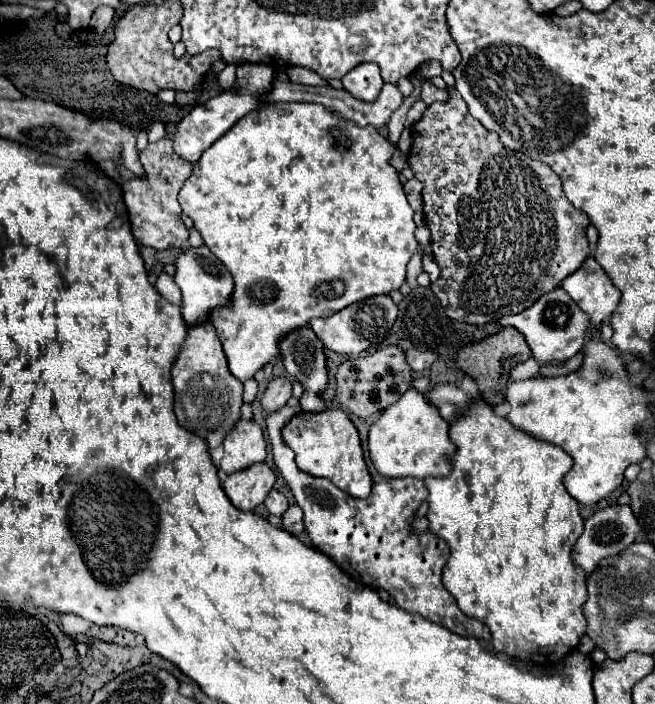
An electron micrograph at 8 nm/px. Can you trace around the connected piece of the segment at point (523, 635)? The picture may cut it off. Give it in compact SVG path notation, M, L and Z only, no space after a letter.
M483 401L473 403L471 411L467 411L463 417L459 417L451 425L449 437L453 439L453 443L457 447L455 453L451 455L451 473L447 477L425 477L423 479L425 487L429 491L429 495L427 495L427 503L429 503L429 511L427 511L429 531L435 533L439 539L443 539L449 545L449 549L451 549L451 557L449 557L449 561L443 567L443 585L455 597L459 609L467 617L479 619L479 621L483 621L489 627L491 643L493 643L493 647L497 651L507 653L509 657L521 659L521 661L523 659L529 659L529 661L535 661L535 663L561 661L565 655L569 655L577 647L579 637L587 629L585 615L583 615L581 607L585 605L585 599L589 597L587 595L587 587L585 587L585 573L581 569L577 569L573 565L573 561L571 561L573 547L575 547L575 543L577 543L577 539L581 537L581 531L583 531L583 519L579 515L579 505L577 505L577 501L573 501L569 497L569 493L563 487L563 475L571 469L573 461L571 461L571 457L563 449L521 433L519 429L509 425L507 419L497 417L493 413L493 409L487 403L483 403Z

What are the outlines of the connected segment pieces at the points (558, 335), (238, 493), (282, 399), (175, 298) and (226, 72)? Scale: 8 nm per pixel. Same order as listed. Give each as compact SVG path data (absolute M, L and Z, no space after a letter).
M557 287L551 293L545 293L529 309L525 309L517 315L499 319L499 323L503 327L511 325L511 327L519 329L525 335L525 339L533 351L533 357L543 363L565 363L575 353L579 353L593 335L591 319L577 307L577 303L573 303L573 299L561 287Z
M255 463L247 469L235 471L223 483L223 491L229 501L241 511L253 511L261 505L275 483L275 473L267 463Z
M275 377L269 381L269 387L261 397L261 405L267 411L277 411L287 403L289 397L291 397L291 381L287 377Z
M161 273L161 275L157 277L155 289L157 289L169 303L173 303L173 305L181 305L181 291L179 291L179 287L175 285L175 281L173 281L171 275Z
M227 65L227 67L219 73L219 83L221 83L221 87L223 87L225 91L231 91L231 89L233 89L233 83L235 83L235 69L237 69L237 67Z

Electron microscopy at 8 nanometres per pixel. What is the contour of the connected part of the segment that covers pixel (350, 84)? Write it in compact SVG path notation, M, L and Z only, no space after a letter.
M361 63L353 71L349 71L341 79L341 83L343 83L345 91L349 91L349 95L353 95L355 99L359 99L363 103L375 101L383 87L383 79L381 79L379 67L375 63Z

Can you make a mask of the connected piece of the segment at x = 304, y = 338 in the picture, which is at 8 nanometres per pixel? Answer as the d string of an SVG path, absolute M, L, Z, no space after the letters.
M309 327L295 329L281 343L281 357L285 369L303 385L301 409L303 411L323 411L325 403L317 393L327 385L325 355L321 341Z

